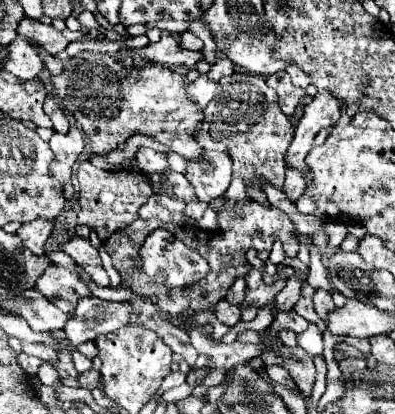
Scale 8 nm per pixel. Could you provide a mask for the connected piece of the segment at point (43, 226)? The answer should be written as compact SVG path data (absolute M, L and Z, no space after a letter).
M39 219L33 223L23 224L17 231L17 235L23 239L25 249L29 249L35 255L43 255L45 241L49 239L53 225L55 225L55 219Z

